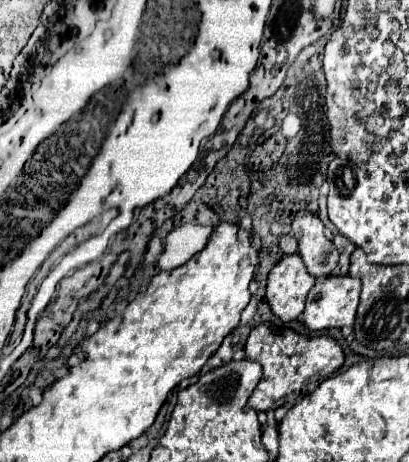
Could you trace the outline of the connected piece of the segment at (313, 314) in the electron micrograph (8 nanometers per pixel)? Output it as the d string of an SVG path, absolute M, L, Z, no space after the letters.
M328 276L324 282L322 278L316 280L306 296L306 308L302 312L304 326L310 332L352 326L360 288L360 280L350 276Z

